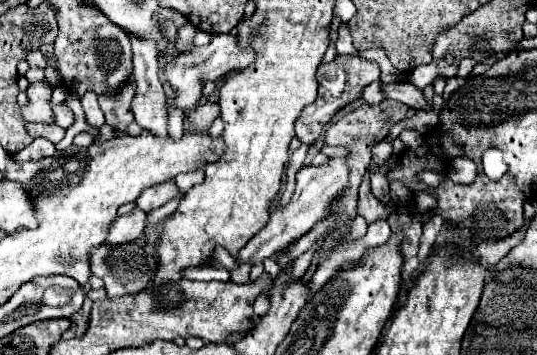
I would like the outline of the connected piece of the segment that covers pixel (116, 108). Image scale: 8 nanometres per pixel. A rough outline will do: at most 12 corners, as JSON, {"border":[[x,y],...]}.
{"border":[[130,77],[114,97],[98,97],[116,137],[134,123],[130,109],[136,81]]}

